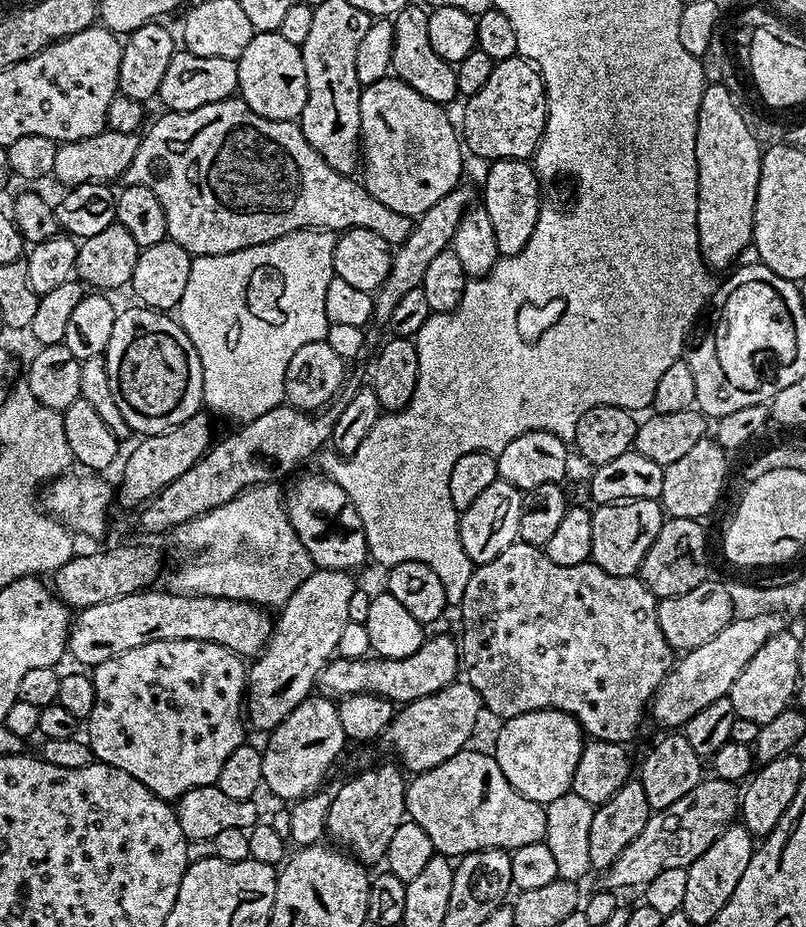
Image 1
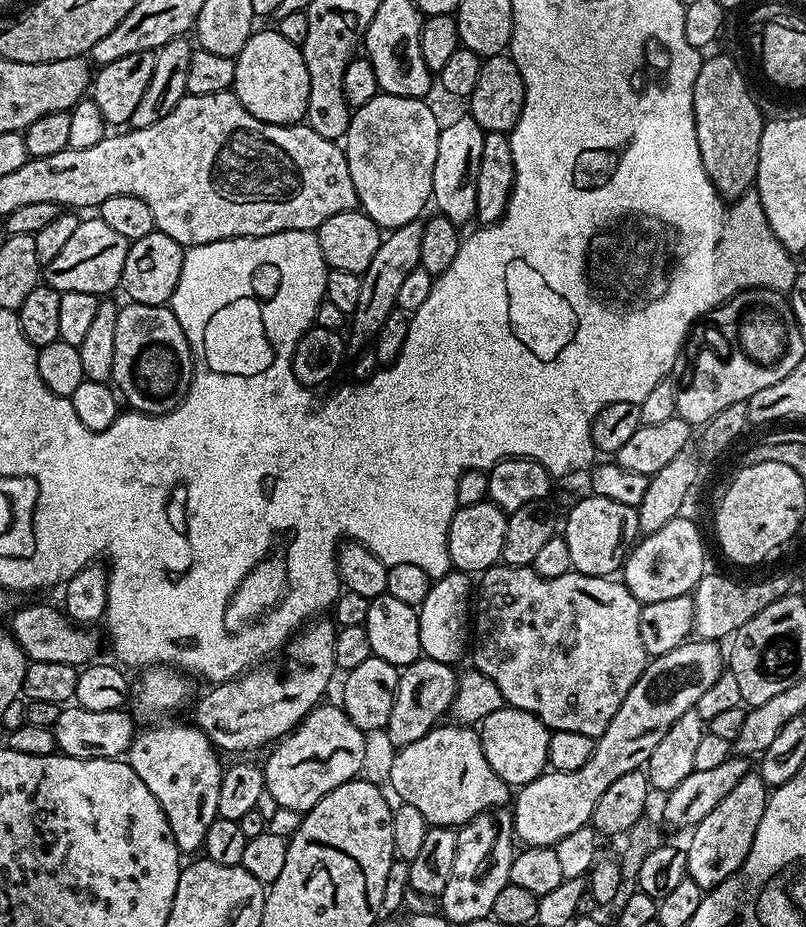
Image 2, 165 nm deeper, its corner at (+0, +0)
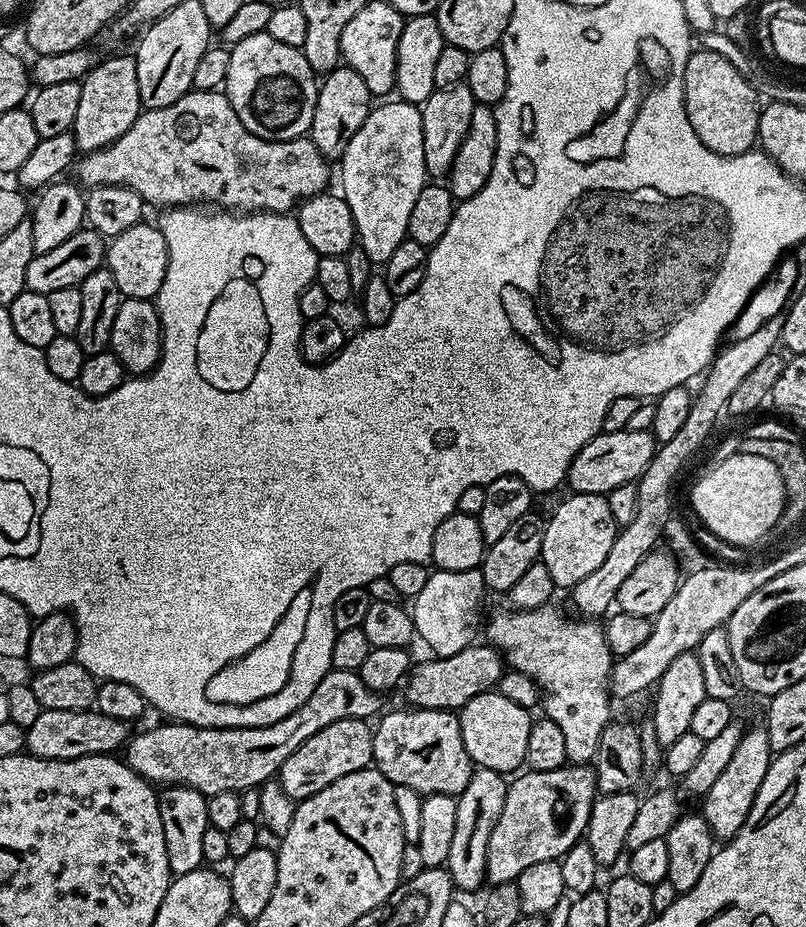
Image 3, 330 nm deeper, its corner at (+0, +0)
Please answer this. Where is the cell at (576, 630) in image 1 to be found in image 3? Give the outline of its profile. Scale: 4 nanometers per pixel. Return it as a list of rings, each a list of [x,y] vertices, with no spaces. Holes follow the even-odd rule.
[[[549,602],[540,608],[494,613],[488,620],[486,640],[503,656],[505,665],[511,671],[526,674],[540,689],[542,708],[544,704],[543,715],[554,721],[562,729],[562,734],[566,734],[568,760],[572,764],[588,764],[595,761],[602,730],[613,719],[614,700],[610,695],[610,681],[614,657],[606,642],[603,627],[595,619],[567,616],[562,609],[555,608],[554,605],[555,603]]]

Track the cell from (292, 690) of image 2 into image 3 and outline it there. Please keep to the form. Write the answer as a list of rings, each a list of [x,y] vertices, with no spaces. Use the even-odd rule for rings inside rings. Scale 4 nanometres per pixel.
[[[41,710],[34,726],[24,733],[24,747],[27,755],[43,760],[73,760],[83,756],[107,756],[116,754],[130,739],[129,721],[110,718],[106,714],[89,710]]]

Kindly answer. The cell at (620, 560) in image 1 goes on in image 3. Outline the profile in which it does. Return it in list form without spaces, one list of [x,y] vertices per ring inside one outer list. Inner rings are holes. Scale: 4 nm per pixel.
[[[572,492],[565,495],[558,510],[547,517],[539,563],[550,570],[550,578],[554,578],[557,589],[571,590],[579,580],[586,578],[586,574],[602,566],[606,554],[610,554],[610,546],[614,546],[617,531],[618,525],[614,522],[614,514],[610,514],[607,495]]]

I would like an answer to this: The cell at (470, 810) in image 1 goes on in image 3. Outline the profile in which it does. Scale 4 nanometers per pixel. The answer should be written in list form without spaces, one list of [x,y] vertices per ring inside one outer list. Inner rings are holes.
[[[403,707],[397,712],[385,711],[375,721],[377,724],[374,724],[372,733],[372,758],[375,768],[396,788],[409,788],[419,792],[421,797],[434,794],[459,796],[462,790],[466,790],[468,779],[474,771],[472,760],[466,754],[466,746],[462,742],[459,715],[455,711],[442,708]]]

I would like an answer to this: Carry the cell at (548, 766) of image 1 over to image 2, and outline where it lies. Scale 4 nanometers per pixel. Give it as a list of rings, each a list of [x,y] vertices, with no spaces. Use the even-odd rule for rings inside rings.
[[[502,707],[494,710],[478,725],[486,762],[509,786],[523,786],[543,776],[548,768],[548,737],[550,729],[534,714],[517,708]]]

